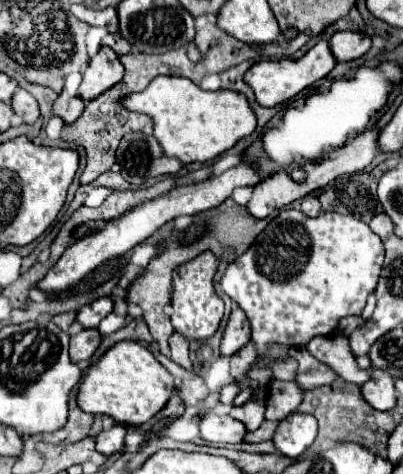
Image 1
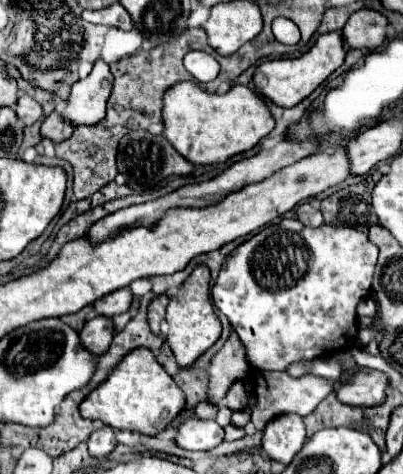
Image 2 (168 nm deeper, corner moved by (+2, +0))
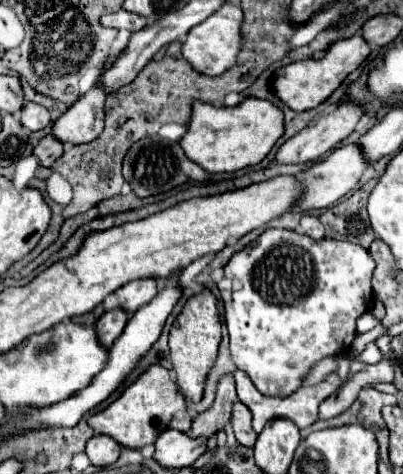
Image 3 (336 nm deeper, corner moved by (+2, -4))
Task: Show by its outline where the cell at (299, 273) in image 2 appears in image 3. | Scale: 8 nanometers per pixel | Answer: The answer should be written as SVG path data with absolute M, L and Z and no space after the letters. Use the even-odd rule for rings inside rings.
M266 230L264 234L258 236L258 240L250 246L246 246L244 250L240 250L238 254L234 254L230 258L230 262L224 268L224 278L218 282L222 300L224 300L224 314L226 314L226 324L228 324L228 332L230 332L230 354L232 360L236 364L238 370L246 372L250 376L250 380L254 382L254 386L258 388L260 394L266 396L290 396L294 394L294 390L298 390L306 378L306 374L326 356L346 356L352 340L356 338L356 320L358 316L362 316L366 310L370 310L372 302L374 302L374 294L372 294L372 286L370 286L370 278L374 272L376 264L370 258L370 252L364 250L362 246L356 246L348 240L312 240L308 236L296 234L292 230Z

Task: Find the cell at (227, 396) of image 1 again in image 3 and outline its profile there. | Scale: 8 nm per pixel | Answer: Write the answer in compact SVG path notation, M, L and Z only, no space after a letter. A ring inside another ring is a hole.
M154 364L132 386L128 386L116 402L112 402L106 410L90 416L88 424L94 432L112 436L126 448L140 450L146 444L154 444L156 438L168 428L186 432L192 424L192 418L186 412L186 400L172 374L166 368Z

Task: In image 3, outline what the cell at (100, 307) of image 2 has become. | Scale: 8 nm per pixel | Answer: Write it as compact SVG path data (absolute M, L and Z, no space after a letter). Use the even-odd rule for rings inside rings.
M140 278L136 282L128 282L120 290L116 290L116 294L120 296L120 306L128 312L134 312L156 296L156 278Z

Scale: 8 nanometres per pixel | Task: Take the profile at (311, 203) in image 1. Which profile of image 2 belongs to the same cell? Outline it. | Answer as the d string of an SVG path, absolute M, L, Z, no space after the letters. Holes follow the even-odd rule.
M302 202L296 208L296 218L304 224L304 226L322 226L322 212L318 208L314 208L310 202Z

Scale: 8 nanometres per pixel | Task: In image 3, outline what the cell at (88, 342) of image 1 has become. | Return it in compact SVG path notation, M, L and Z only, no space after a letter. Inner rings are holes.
M120 306L104 312L102 318L96 322L96 332L98 332L98 338L100 338L102 346L110 348L112 342L122 334L126 322L128 322L128 312Z

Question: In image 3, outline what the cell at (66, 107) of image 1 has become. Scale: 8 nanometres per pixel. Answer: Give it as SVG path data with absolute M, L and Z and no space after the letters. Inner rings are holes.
M48 134L48 136L44 136L44 138L34 146L34 152L32 152L32 154L38 158L40 166L50 168L50 166L60 158L62 152L64 152L64 146L62 146L52 134Z

